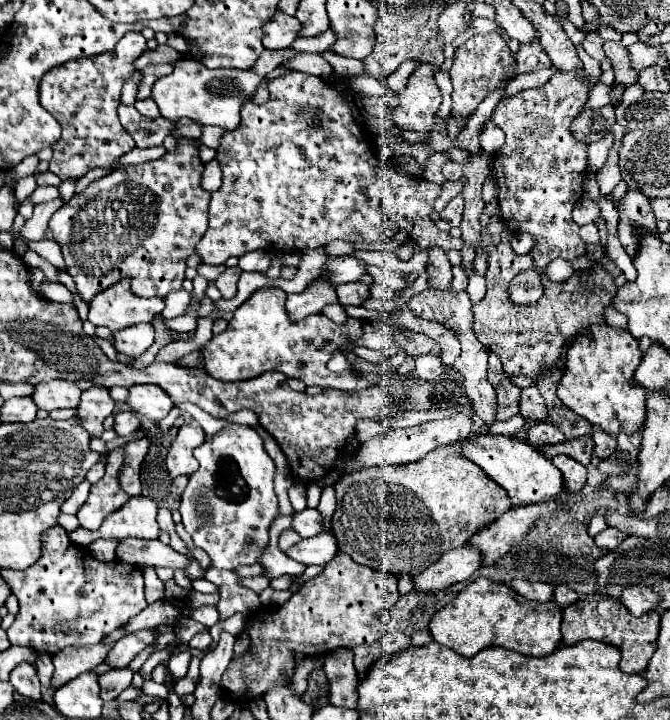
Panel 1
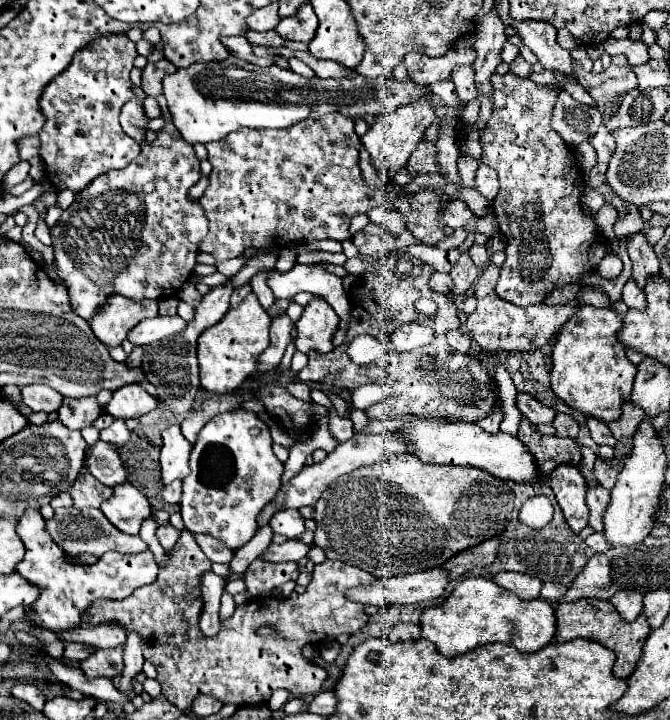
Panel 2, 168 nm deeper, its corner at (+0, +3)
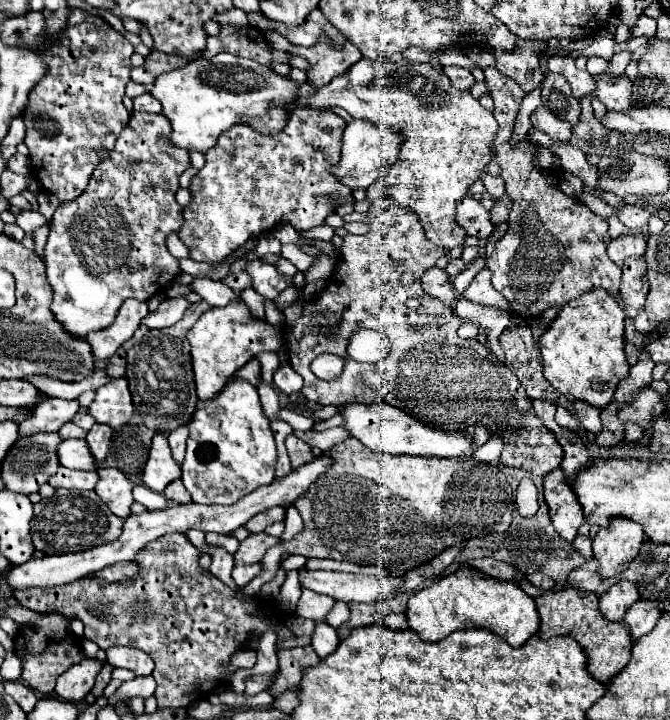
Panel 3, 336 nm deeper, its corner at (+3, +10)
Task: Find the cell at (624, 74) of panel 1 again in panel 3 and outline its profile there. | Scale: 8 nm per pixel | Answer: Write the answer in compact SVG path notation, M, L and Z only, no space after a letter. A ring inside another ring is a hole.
M596 75L598 89L596 97L606 105L610 111L628 111L634 107L632 101L632 83L628 77L600 77Z

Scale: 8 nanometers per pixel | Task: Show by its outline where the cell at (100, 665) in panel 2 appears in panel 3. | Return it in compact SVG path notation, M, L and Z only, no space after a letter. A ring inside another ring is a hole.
M86 659L74 667L70 667L62 677L56 681L54 693L68 703L80 703L88 691L94 685L94 677L98 675L98 669L102 667L102 661L98 659Z

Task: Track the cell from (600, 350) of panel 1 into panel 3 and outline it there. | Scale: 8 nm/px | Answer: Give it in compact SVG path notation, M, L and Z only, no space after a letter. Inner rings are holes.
M604 289L582 293L582 297L576 297L566 309L558 311L548 331L540 337L544 377L556 391L570 399L582 399L598 409L612 401L618 381L630 371L624 357L624 319L624 309Z

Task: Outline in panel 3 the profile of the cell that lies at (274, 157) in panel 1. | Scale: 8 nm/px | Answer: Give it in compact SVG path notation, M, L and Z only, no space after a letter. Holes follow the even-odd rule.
M294 109L290 111L290 121L282 133L276 137L262 137L246 125L232 125L218 145L206 153L206 165L190 181L192 201L184 207L184 225L180 229L182 243L190 249L190 259L204 263L220 263L234 249L244 245L252 235L262 235L274 229L274 225L290 223L292 227L312 229L324 223L324 219L334 213L330 199L342 199L344 203L352 201L352 191L346 185L338 185L330 169L338 163L342 147L342 129L346 121L332 111L318 109Z

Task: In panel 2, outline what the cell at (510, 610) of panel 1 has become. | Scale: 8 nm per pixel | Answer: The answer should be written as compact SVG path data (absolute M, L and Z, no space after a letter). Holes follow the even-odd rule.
M465 578L445 602L427 608L421 616L421 636L441 648L445 656L461 656L489 642L505 642L521 652L537 652L553 642L555 630L555 610L549 602L543 598L521 600L487 578Z

